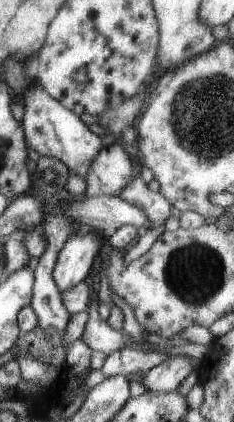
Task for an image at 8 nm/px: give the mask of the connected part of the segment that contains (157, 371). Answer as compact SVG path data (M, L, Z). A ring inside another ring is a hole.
M170 355L162 364L143 374L142 384L150 392L173 393L194 369L189 355Z

